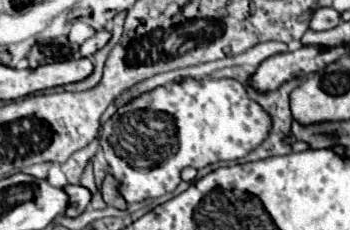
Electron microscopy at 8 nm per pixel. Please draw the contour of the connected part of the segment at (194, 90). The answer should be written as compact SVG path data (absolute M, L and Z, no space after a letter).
M193 79L159 85L115 111L101 129L101 149L127 203L161 197L181 183L181 169L245 157L271 131L269 113L235 79Z

